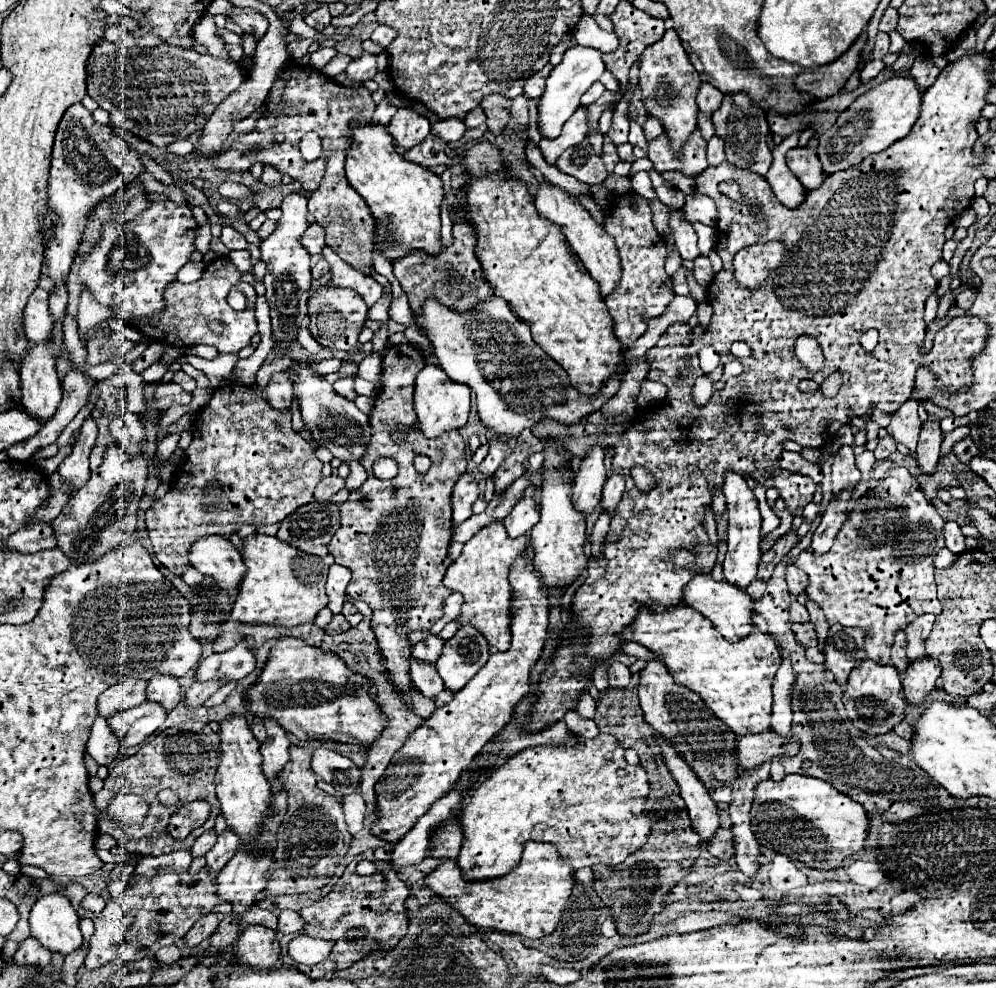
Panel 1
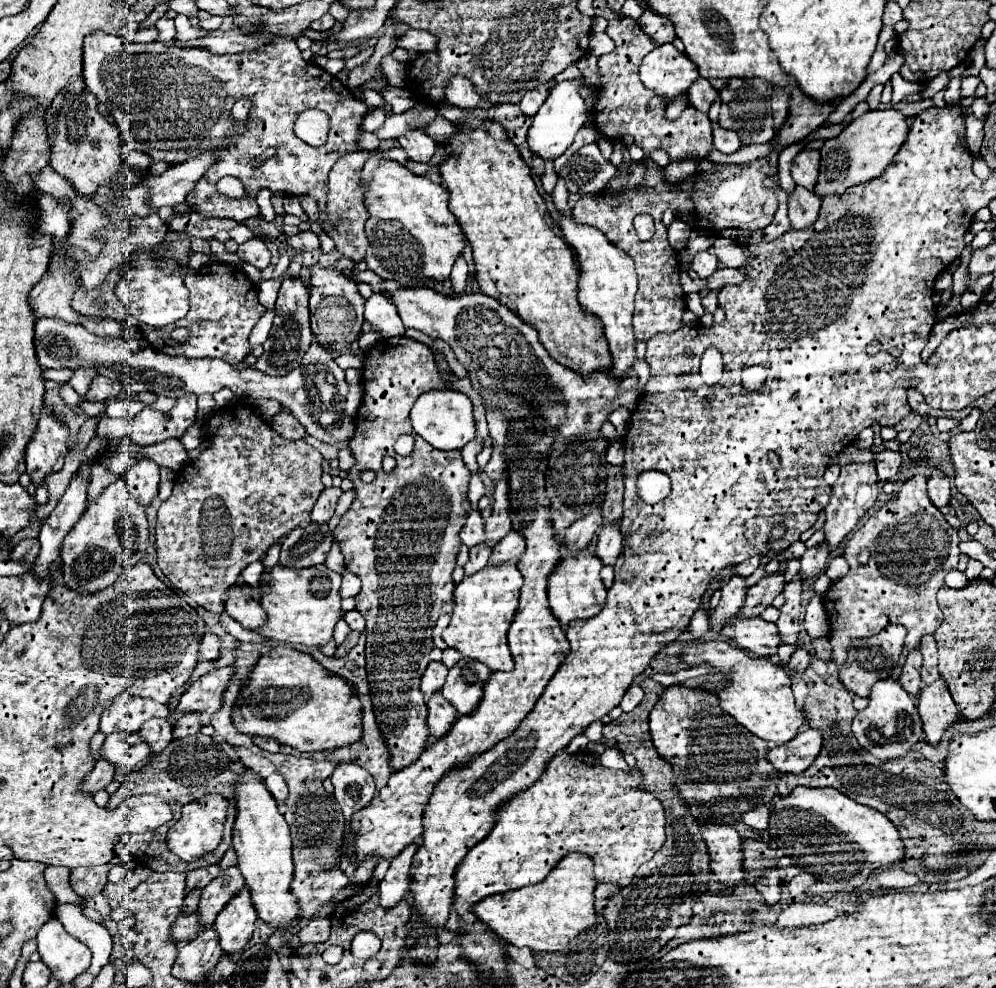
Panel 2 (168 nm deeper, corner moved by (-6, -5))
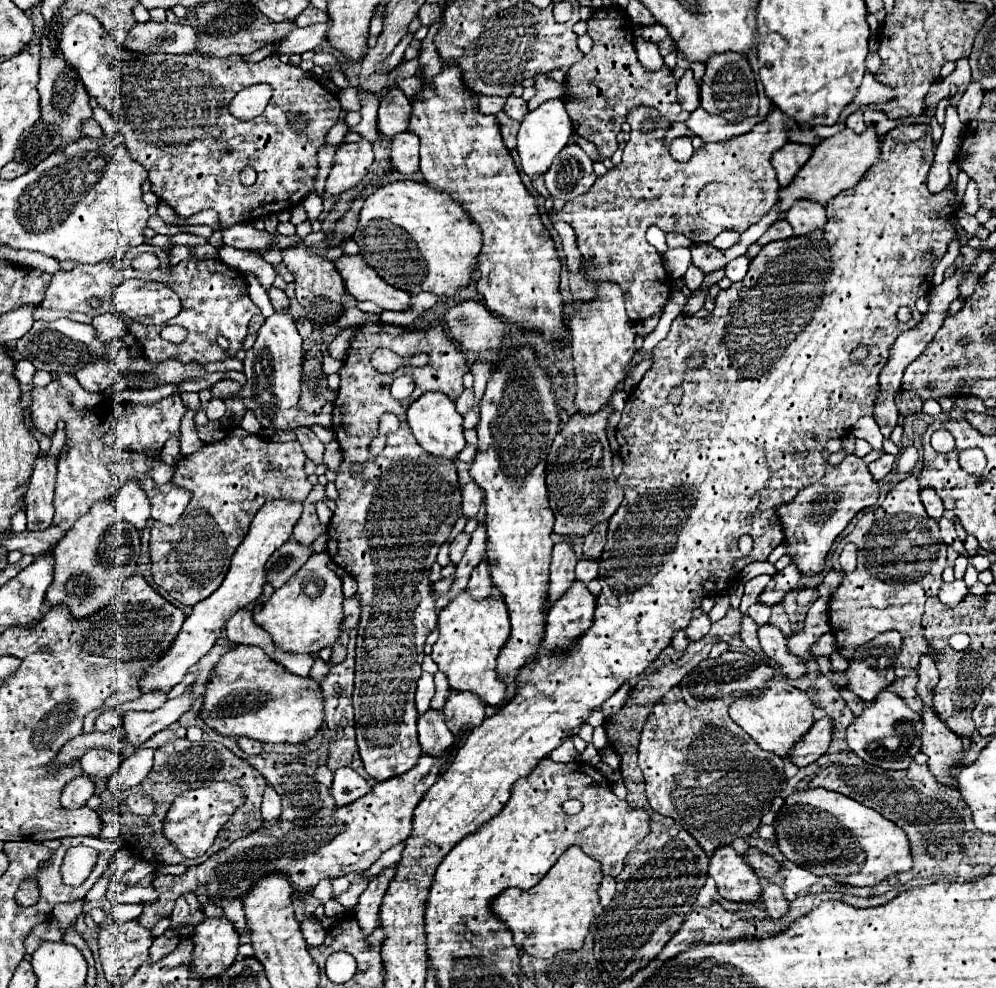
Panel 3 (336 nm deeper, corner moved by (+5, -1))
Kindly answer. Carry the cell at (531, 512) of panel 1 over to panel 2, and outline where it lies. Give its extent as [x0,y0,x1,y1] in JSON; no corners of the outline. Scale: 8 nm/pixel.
[488,531,524,565]

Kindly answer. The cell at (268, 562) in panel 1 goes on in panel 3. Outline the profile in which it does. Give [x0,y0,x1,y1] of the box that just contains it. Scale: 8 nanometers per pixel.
[253,553,343,653]

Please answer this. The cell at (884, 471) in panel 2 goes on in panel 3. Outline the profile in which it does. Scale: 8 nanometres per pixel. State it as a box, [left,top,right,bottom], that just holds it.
[869,453,895,481]

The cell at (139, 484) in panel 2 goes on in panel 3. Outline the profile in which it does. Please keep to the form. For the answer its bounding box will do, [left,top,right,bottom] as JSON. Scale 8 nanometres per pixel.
[117,481,151,529]

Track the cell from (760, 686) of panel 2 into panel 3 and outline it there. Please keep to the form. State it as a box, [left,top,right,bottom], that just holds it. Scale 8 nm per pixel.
[729,677,815,757]

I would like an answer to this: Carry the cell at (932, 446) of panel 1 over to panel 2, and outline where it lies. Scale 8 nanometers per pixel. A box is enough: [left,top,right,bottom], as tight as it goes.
[928,471,952,509]

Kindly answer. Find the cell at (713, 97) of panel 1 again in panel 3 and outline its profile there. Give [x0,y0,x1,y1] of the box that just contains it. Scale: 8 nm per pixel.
[677,69,701,113]

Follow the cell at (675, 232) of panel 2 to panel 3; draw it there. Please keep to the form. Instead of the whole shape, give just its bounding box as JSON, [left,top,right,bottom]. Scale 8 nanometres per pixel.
[667,233,693,247]

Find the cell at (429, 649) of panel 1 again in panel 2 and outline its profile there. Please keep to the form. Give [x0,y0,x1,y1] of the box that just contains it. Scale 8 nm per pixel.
[420,663,448,699]

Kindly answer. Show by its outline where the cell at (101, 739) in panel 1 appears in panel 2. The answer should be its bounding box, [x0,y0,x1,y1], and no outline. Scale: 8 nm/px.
[80,761,114,793]

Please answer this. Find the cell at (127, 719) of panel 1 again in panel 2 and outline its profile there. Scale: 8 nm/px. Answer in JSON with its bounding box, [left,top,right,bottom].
[100,733,148,767]

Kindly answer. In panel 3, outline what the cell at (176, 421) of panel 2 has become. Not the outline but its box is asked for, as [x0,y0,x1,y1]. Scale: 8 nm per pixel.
[31,381,191,531]

